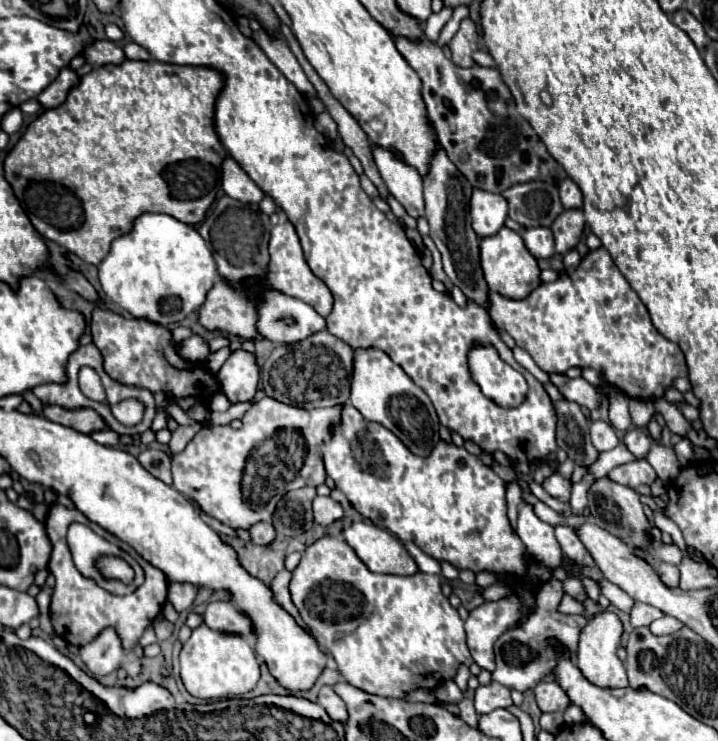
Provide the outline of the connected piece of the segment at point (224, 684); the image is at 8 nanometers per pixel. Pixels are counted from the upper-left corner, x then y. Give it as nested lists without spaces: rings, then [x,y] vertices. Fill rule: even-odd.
[[[201,624],[199,628],[193,630],[191,638],[183,644],[179,660],[181,660],[181,680],[187,692],[203,700],[241,696],[253,690],[259,680],[259,662],[255,658],[249,640],[239,634],[211,630],[207,624]]]

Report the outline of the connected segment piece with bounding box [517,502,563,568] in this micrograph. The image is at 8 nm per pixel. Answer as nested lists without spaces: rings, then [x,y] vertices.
[[[531,504],[519,506],[519,520],[517,520],[517,536],[525,544],[527,552],[533,560],[539,564],[545,564],[549,568],[561,566],[563,550],[553,534],[553,526],[545,524],[537,518]]]

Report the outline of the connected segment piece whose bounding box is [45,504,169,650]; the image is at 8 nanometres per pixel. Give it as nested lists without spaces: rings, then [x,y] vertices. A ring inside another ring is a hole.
[[[53,504],[49,508],[47,520],[45,520],[45,530],[47,530],[47,536],[49,536],[51,544],[53,544],[53,552],[51,552],[51,560],[49,560],[49,570],[55,576],[55,588],[53,588],[53,598],[51,598],[51,622],[53,622],[55,632],[61,638],[65,638],[69,644],[85,646],[103,628],[113,626],[117,630],[119,638],[123,640],[123,646],[133,650],[137,640],[145,632],[145,628],[153,624],[155,616],[163,610],[163,604],[167,602],[169,582],[167,582],[165,574],[159,568],[155,568],[149,562],[145,562],[131,546],[123,544],[113,534],[103,530],[95,522],[87,520],[77,508],[67,508],[63,504]],[[71,522],[81,522],[85,526],[91,526],[91,530],[95,530],[97,534],[103,534],[105,540],[109,540],[115,546],[119,546],[121,550],[129,552],[143,566],[145,582],[133,594],[129,594],[129,596],[115,596],[115,594],[103,590],[97,582],[91,582],[91,578],[83,578],[83,574],[79,574],[79,570],[75,570],[75,564],[71,562],[71,550],[67,550],[67,538],[65,536],[67,536],[67,526],[71,526]]]

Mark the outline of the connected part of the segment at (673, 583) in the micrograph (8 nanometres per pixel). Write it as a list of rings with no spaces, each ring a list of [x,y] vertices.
[[[661,562],[657,566],[657,574],[659,574],[659,578],[663,578],[663,584],[665,586],[671,586],[671,588],[677,588],[679,586],[679,568],[677,566],[667,564],[667,562]]]

